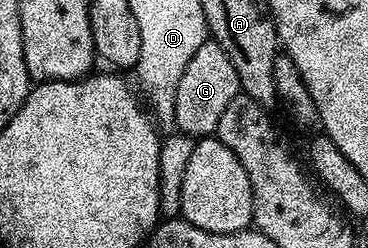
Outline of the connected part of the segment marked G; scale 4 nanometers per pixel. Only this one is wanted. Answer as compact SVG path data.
M206 41L198 48L198 53L190 57L190 65L186 65L186 73L182 73L182 81L178 81L178 97L174 97L174 127L179 134L190 135L193 139L207 139L215 136L218 120L230 101L241 94L238 73L234 73L234 65L230 65L230 57L214 41Z

